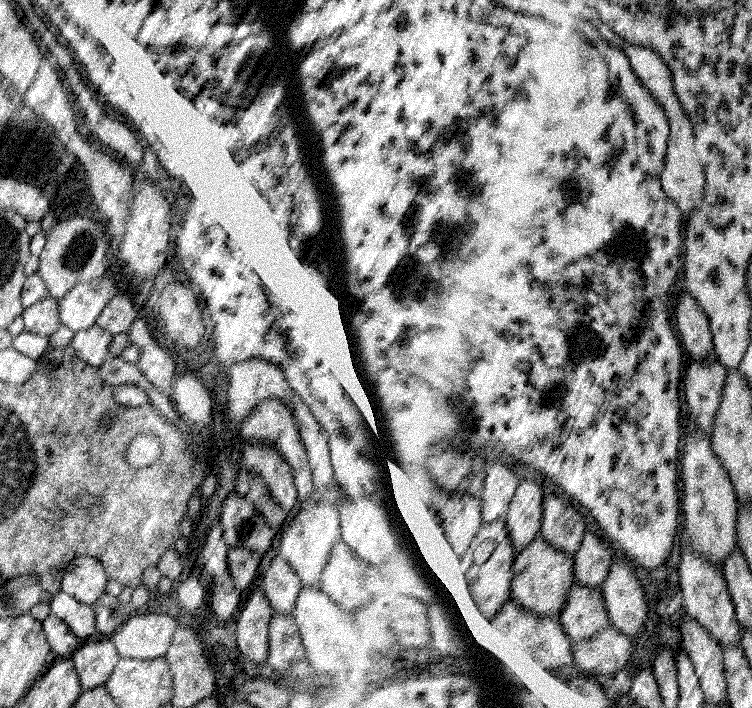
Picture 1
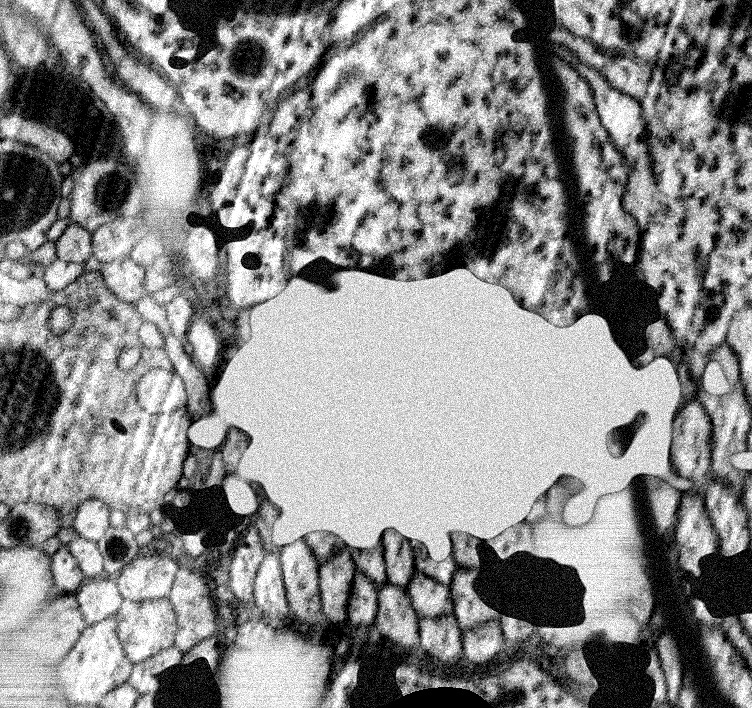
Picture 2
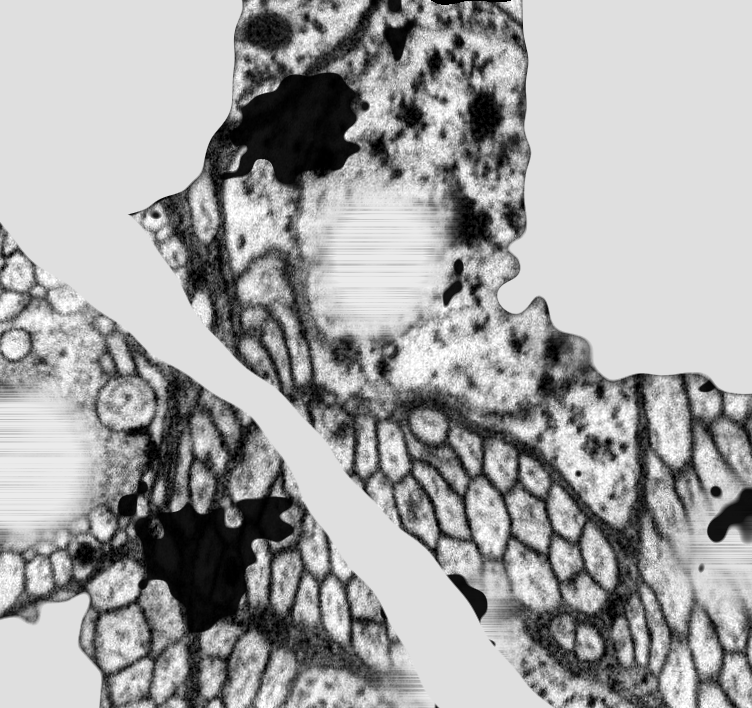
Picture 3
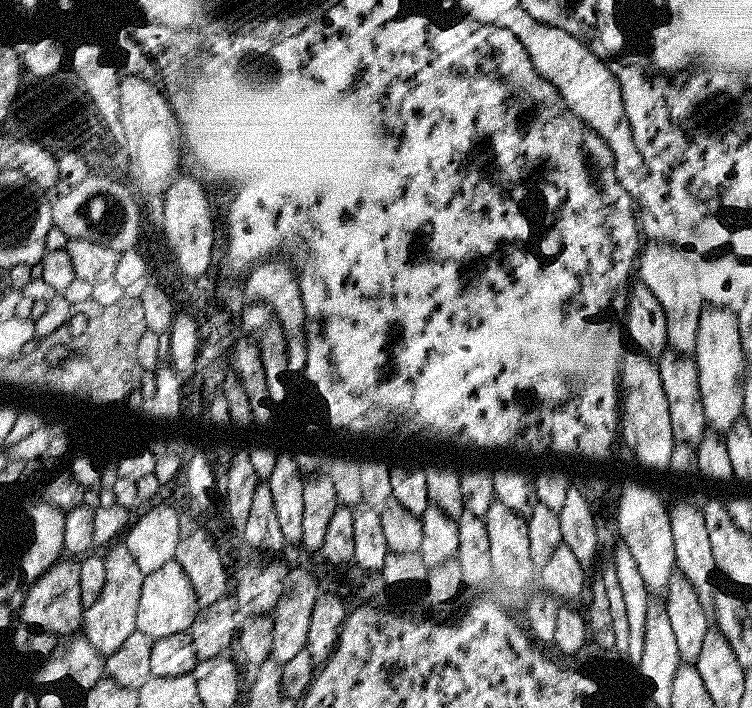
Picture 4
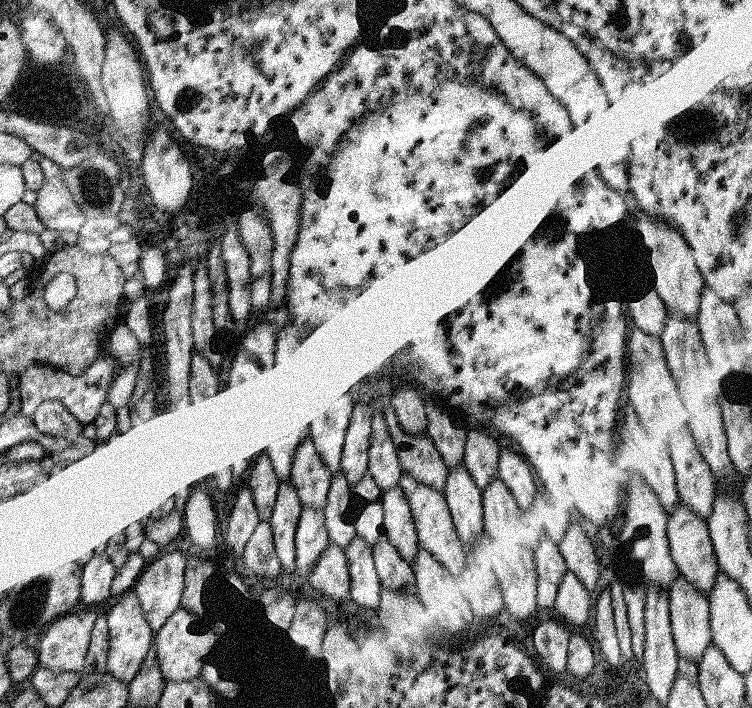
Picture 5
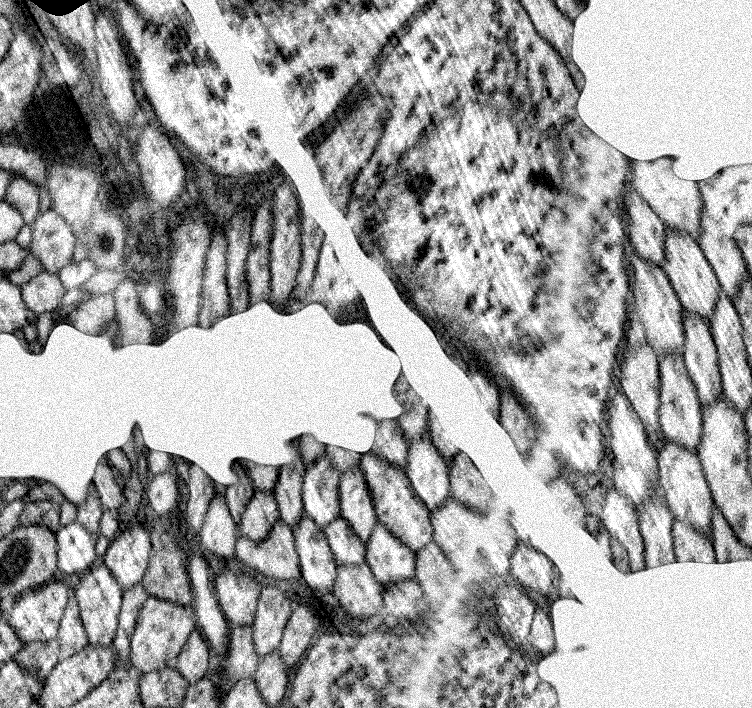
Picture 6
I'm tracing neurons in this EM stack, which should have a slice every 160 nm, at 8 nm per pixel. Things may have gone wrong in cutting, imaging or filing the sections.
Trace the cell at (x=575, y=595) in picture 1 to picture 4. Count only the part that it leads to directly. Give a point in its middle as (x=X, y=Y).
(x=545, y=532)

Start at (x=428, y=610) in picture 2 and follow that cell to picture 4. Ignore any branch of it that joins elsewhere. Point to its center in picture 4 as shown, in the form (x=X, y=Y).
(x=403, y=532)

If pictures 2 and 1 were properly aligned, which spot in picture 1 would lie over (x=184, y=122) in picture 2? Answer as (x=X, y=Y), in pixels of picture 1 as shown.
(x=160, y=169)

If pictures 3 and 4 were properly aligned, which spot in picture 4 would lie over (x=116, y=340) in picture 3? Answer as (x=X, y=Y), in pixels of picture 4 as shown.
(x=148, y=354)

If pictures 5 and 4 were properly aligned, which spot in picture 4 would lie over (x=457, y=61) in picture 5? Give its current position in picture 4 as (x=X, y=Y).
(x=469, y=75)

